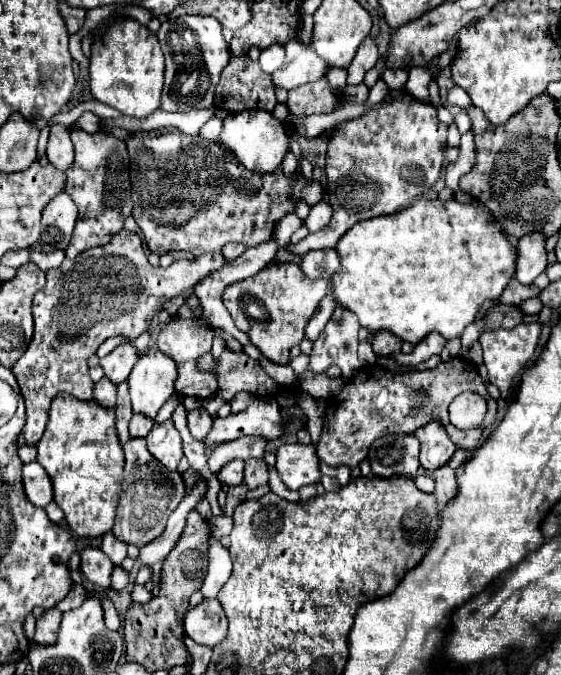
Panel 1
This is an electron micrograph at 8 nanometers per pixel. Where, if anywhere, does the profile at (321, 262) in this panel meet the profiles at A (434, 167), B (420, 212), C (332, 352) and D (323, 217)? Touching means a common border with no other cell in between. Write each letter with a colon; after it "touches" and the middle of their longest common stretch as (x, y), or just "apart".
A: touches (317, 249)
B: touches (340, 264)
C: apart
D: apart

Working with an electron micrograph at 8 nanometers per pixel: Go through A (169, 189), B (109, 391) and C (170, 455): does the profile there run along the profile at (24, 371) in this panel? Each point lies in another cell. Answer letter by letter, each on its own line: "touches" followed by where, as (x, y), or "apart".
A: touches (208, 252)
B: touches (92, 390)
C: apart

